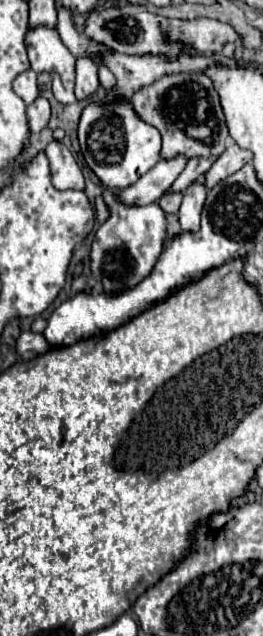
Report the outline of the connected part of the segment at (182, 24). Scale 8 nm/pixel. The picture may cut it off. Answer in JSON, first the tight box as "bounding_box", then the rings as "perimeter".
{"bounding_box":[165,18,239,52],"perimeter":[[[165,18],[165,28],[169,42],[185,38],[195,52],[221,52],[227,42],[239,40],[239,34],[229,24],[211,18]]]}

